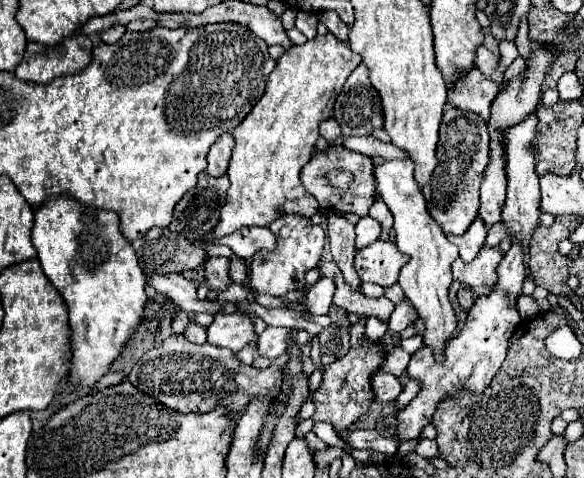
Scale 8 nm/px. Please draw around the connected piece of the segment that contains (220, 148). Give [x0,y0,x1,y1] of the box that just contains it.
[207,132,235,176]

